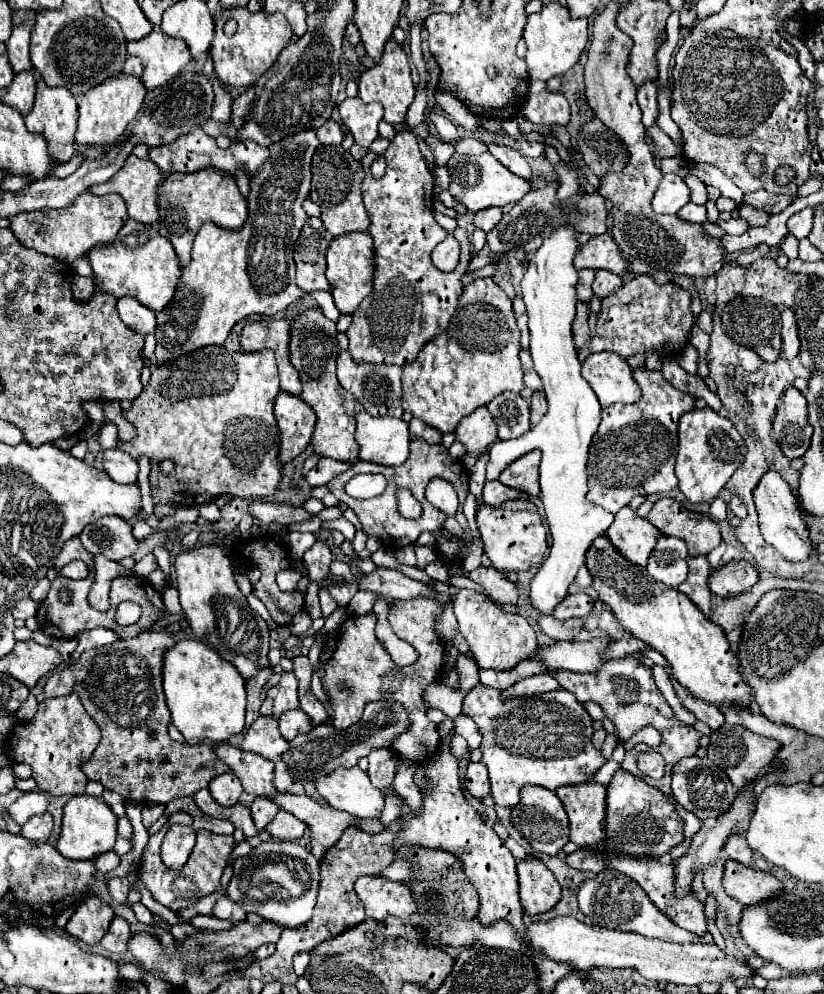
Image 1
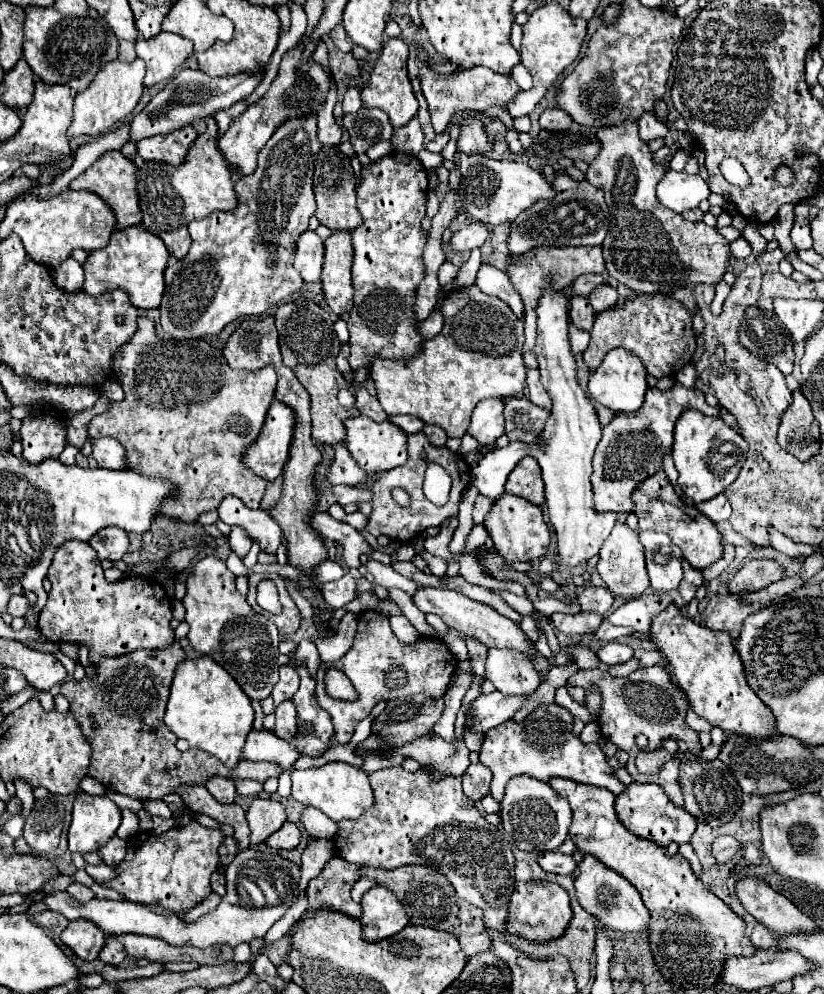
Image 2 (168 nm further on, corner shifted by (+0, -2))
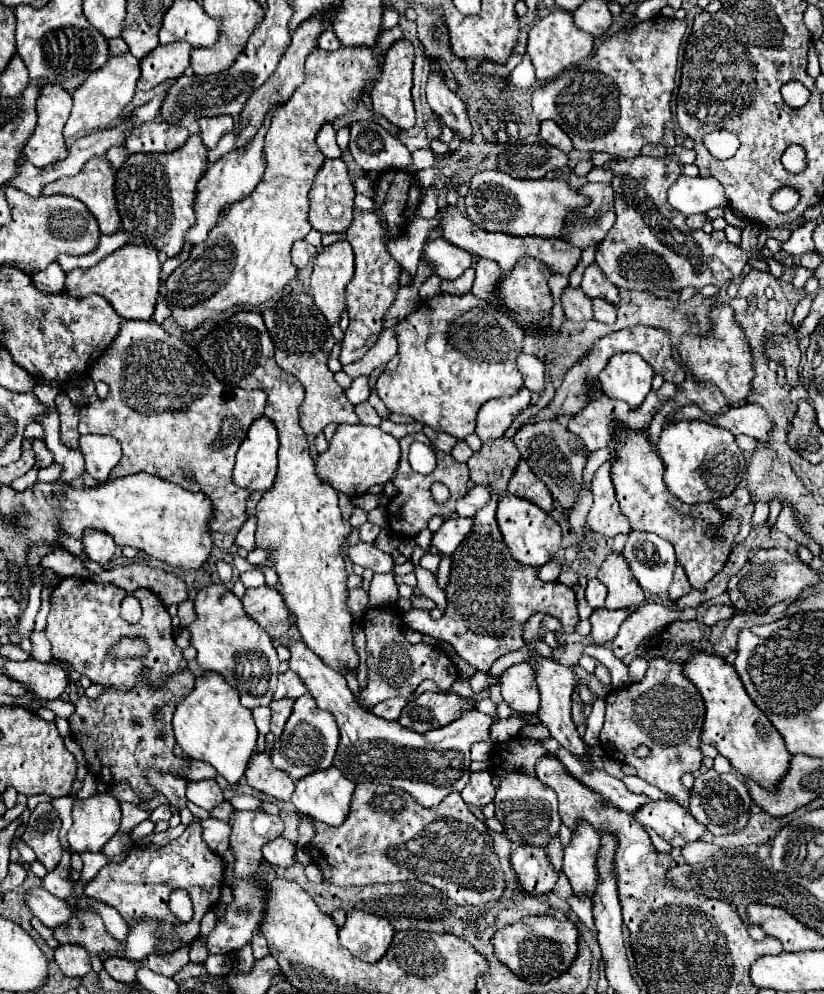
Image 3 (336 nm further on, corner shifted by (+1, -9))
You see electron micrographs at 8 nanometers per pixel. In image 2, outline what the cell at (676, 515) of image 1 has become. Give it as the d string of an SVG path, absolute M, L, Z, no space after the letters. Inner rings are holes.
M657 470L653 476L645 478L641 486L633 492L633 502L635 502L635 516L639 518L639 530L657 530L669 534L669 538L679 546L683 552L683 558L697 570L703 570L717 562L723 556L723 544L721 544L721 534L715 526L713 520L709 520L703 512L697 508L685 504L681 496L677 496L675 488L667 480L663 470Z

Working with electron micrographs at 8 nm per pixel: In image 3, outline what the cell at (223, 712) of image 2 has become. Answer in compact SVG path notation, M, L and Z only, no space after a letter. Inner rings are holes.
M204 673L196 677L194 689L176 705L172 727L176 743L184 755L210 763L224 779L238 783L256 747L256 725L250 709L240 705L238 691L230 687L218 673Z

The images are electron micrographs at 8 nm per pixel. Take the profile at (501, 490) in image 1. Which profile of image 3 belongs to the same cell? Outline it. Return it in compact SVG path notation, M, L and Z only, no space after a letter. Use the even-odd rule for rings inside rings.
M460 517L460 519L448 519L444 521L444 525L436 531L432 543L444 553L444 555L452 555L456 551L456 547L464 541L464 537L472 531L474 521L472 517Z

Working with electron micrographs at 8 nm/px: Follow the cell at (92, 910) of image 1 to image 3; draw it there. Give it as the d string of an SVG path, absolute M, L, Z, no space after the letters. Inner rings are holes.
M60 945L54 951L56 963L68 977L84 977L90 967L90 953L80 945Z

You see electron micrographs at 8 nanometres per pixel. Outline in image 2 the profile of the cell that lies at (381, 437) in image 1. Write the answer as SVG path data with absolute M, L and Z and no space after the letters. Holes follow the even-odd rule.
M357 416L357 418L347 418L345 420L345 446L353 460L363 468L367 474L373 472L387 472L391 468L397 468L407 462L407 434L397 428L391 422L373 422L367 416Z

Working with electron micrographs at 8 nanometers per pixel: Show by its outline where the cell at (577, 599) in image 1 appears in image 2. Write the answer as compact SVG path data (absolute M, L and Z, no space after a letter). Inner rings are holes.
M589 586L583 590L579 596L579 604L583 612L597 612L597 614L607 614L611 604L613 604L613 594L609 594L607 588L597 588Z

